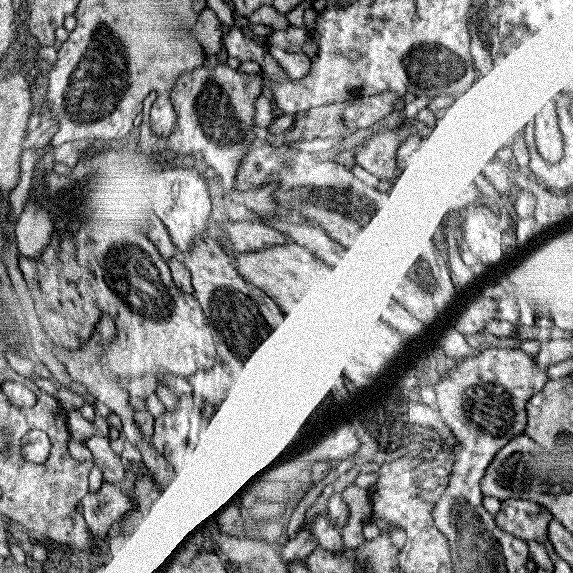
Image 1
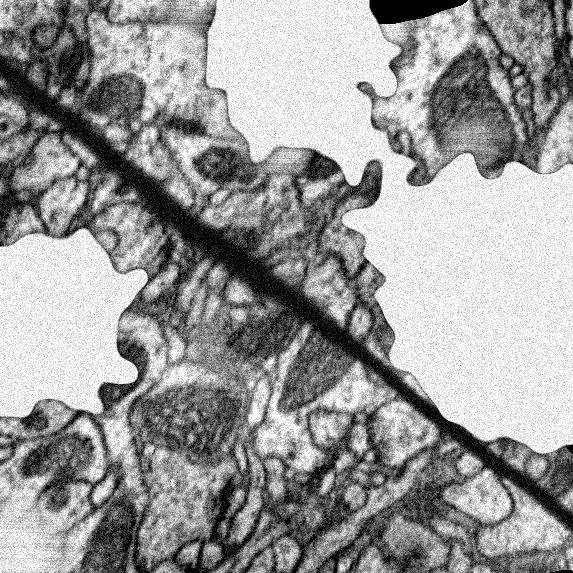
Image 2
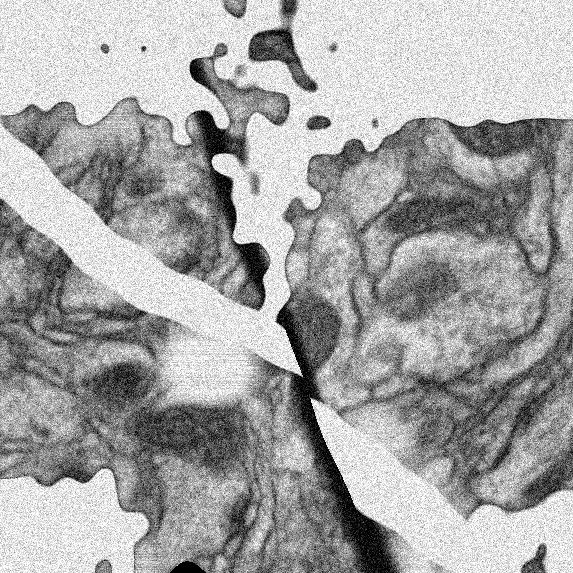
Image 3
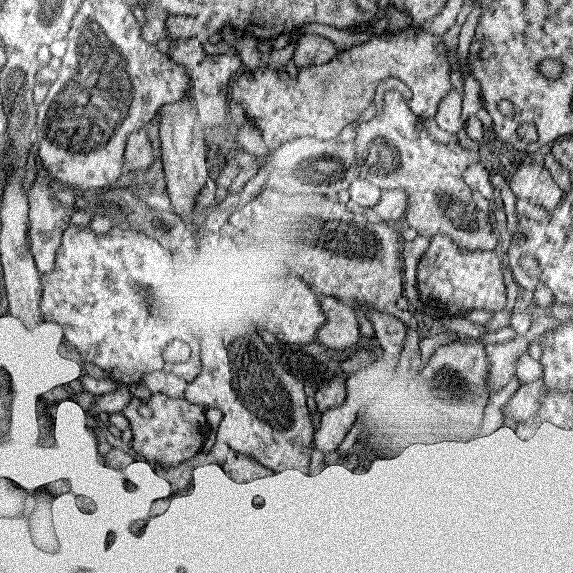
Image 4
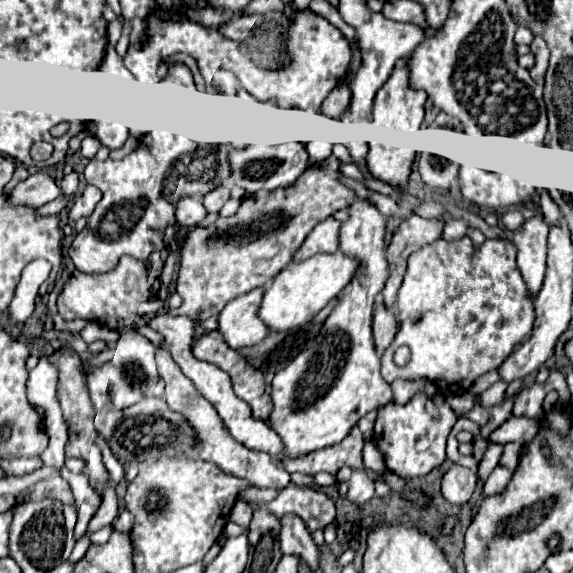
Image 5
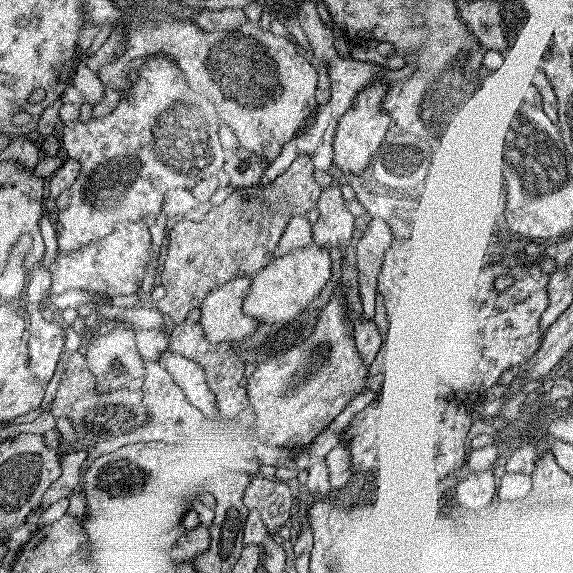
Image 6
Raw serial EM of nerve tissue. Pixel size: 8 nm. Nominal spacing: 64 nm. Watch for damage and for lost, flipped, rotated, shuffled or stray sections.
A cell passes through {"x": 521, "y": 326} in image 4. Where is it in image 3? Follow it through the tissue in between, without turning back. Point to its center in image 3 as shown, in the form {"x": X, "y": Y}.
{"x": 37, "y": 321}

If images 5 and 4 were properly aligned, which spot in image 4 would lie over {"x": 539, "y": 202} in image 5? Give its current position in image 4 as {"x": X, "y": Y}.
{"x": 36, "y": 184}

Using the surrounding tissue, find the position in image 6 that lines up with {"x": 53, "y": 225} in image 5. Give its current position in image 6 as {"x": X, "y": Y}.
{"x": 33, "y": 196}

